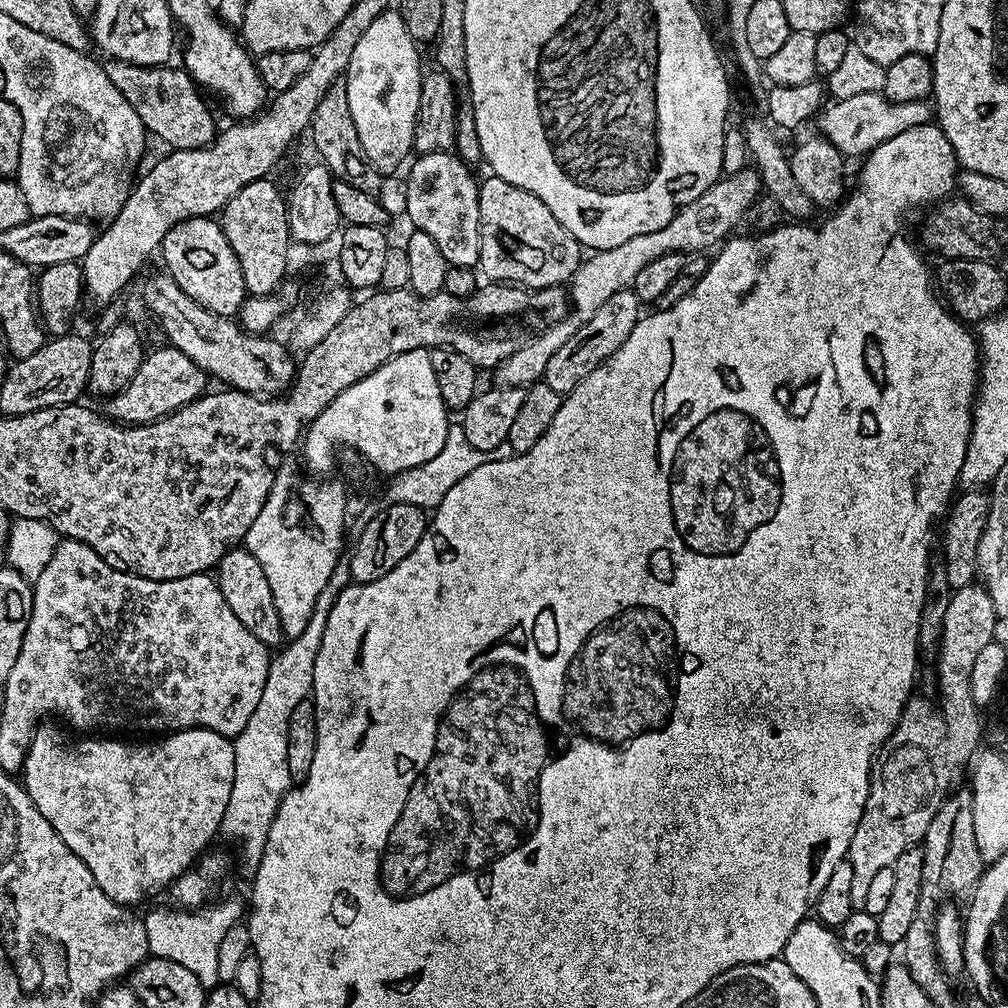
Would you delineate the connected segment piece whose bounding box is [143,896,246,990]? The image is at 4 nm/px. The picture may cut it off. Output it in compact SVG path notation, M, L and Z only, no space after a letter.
M232 896L229 900L220 900L215 904L215 902L209 903L207 906L202 908L187 909L181 908L179 906L171 906L172 908L156 908L153 910L149 916L145 915L143 917L144 925L146 926L146 942L148 943L148 951L151 955L157 956L158 958L166 958L170 962L178 962L178 966L186 966L186 970L190 970L190 974L194 974L194 978L198 978L198 982L202 982L202 986L205 990L216 987L217 984L221 983L222 976L220 976L220 947L224 944L224 939L228 936L228 931L235 926L236 923L241 923L242 917L246 912L246 904L239 900L238 897Z

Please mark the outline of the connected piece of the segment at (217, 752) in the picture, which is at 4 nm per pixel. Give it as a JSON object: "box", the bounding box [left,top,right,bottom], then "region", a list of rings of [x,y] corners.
{"box":[22,722,234,906],"region":[[[56,722],[41,723],[36,729],[24,759],[22,787],[34,802],[38,814],[42,814],[42,818],[54,826],[58,838],[62,838],[73,854],[86,862],[90,874],[94,874],[104,893],[119,904],[137,906],[143,900],[158,895],[163,888],[165,891],[183,872],[193,867],[201,853],[209,847],[207,844],[218,836],[222,814],[226,814],[226,802],[230,802],[230,786],[234,786],[234,743],[229,737],[205,728],[186,728],[182,732],[165,735],[161,744],[123,744],[120,738],[80,738],[77,744],[64,744],[63,731],[65,729]]]}

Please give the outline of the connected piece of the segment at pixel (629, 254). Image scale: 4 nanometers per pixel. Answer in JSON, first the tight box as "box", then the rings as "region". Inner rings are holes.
{"box":[494,166,761,389],"region":[[[745,166],[740,172],[725,175],[717,180],[714,186],[710,186],[710,190],[706,190],[698,198],[694,198],[694,202],[681,208],[670,223],[662,226],[662,230],[654,230],[650,234],[638,234],[630,238],[630,242],[622,242],[622,246],[617,248],[593,251],[589,255],[592,257],[589,260],[587,257],[581,263],[580,269],[572,275],[571,311],[557,324],[535,336],[526,346],[522,346],[522,350],[510,354],[510,358],[503,360],[494,369],[495,383],[501,388],[522,389],[537,383],[544,375],[550,354],[554,354],[554,350],[559,350],[570,339],[570,334],[574,334],[583,324],[590,322],[590,318],[594,318],[594,313],[598,311],[598,306],[602,306],[602,302],[606,302],[610,294],[631,289],[634,278],[638,278],[638,270],[642,270],[642,266],[663,256],[685,254],[684,252],[704,254],[707,253],[707,248],[715,249],[723,245],[724,241],[739,229],[736,227],[740,222],[742,224],[742,214],[747,213],[761,192],[760,173],[755,167]]]}

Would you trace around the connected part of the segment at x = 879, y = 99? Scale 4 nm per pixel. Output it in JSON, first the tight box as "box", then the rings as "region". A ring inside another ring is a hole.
{"box":[818,91,934,158],"region":[[[883,91],[855,95],[854,98],[836,100],[829,103],[818,117],[819,131],[822,135],[844,153],[845,157],[863,158],[873,152],[882,142],[910,130],[914,126],[931,124],[934,120],[934,108],[924,100],[912,102],[890,101]]]}

